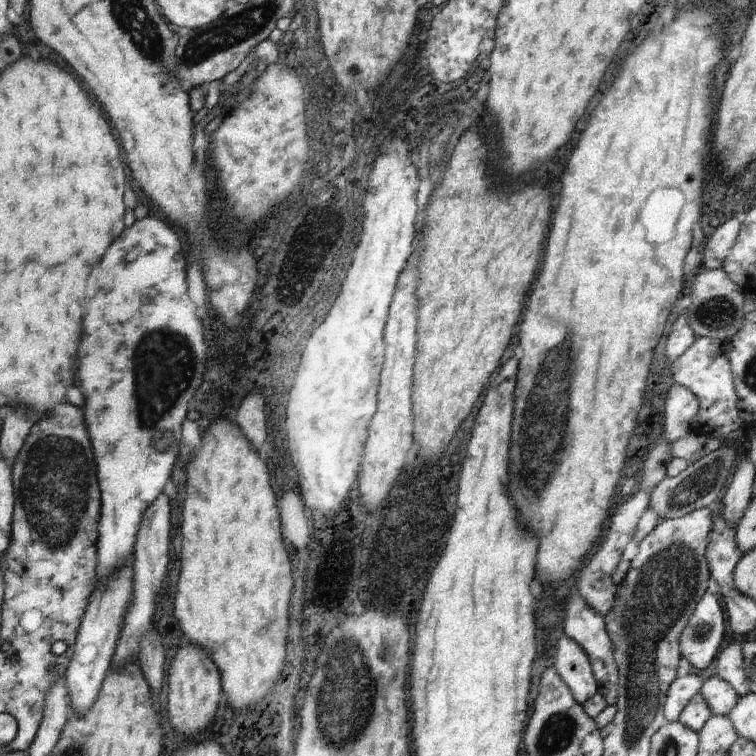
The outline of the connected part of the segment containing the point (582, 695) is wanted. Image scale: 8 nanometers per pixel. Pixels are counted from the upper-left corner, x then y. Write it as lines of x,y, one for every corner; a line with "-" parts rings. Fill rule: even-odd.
564,635
558,640
553,666
578,704
583,705
598,693
590,659
569,636

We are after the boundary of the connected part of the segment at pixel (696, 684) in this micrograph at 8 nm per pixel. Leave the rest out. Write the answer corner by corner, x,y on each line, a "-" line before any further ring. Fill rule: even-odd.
688,674
672,682
664,701
664,716
667,722
678,721
686,704
695,694
701,692
703,684
703,679
694,674

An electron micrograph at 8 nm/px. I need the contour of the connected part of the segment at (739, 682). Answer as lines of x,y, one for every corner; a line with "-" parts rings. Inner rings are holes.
738,642
726,646
713,662
717,676
725,680
739,697
750,692
748,678
744,672
747,662
743,657
743,645

